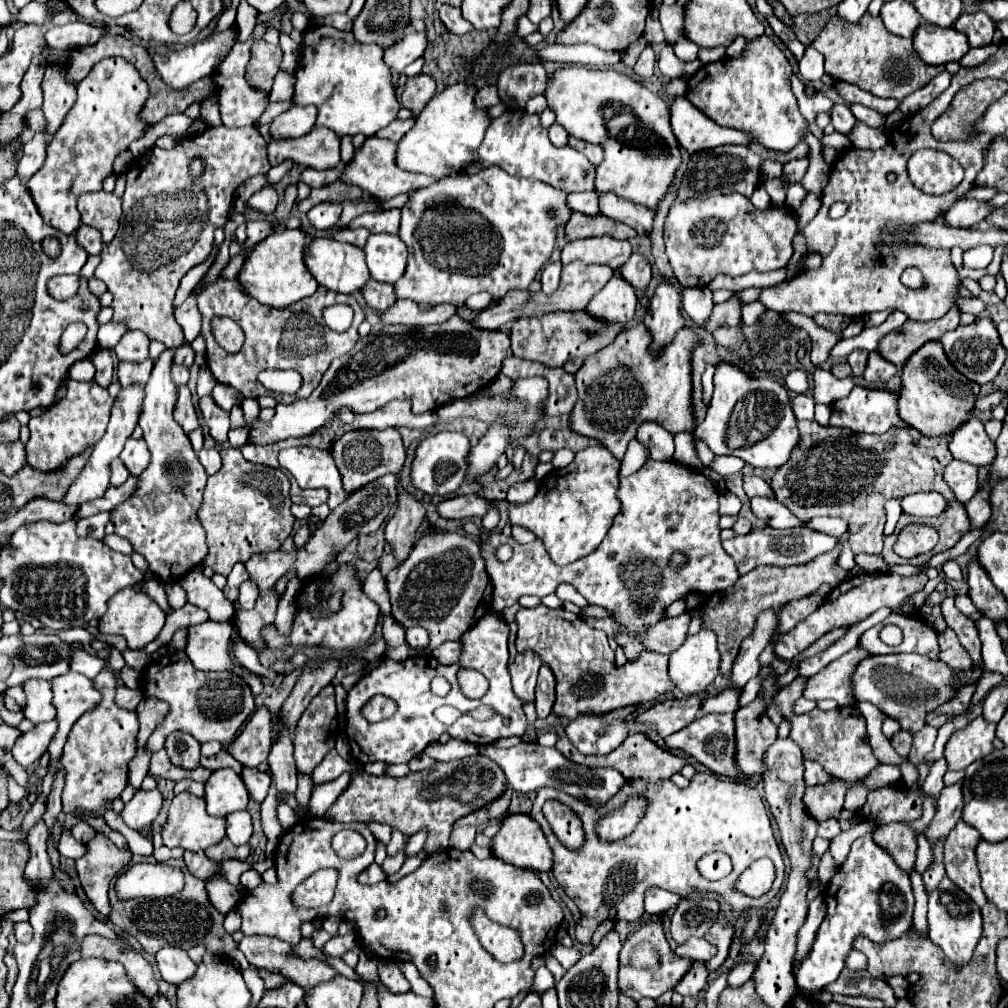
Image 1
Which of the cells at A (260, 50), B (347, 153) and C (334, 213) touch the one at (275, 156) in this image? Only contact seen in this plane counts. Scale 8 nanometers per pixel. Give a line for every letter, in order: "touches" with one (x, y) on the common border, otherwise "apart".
A: apart
B: touches (340, 151)
C: apart

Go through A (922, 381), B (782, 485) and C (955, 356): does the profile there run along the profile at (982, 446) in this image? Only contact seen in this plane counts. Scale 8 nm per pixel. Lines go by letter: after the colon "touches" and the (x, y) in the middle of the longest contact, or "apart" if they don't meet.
A: touches (961, 426)
B: touches (948, 448)
C: apart

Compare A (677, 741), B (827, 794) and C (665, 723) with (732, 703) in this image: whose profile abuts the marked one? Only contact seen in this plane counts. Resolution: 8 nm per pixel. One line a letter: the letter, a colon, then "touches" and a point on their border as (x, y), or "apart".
A: touches (717, 712)
B: apart
C: touches (701, 706)

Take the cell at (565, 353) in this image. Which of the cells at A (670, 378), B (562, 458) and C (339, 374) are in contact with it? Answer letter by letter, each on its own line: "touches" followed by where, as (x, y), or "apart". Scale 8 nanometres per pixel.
A: touches (601, 348)
B: apart
C: touches (510, 345)

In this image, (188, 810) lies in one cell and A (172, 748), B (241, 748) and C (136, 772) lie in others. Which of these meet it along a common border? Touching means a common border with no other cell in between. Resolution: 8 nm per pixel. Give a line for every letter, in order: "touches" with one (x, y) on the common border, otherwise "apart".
A: apart
B: apart
C: apart

